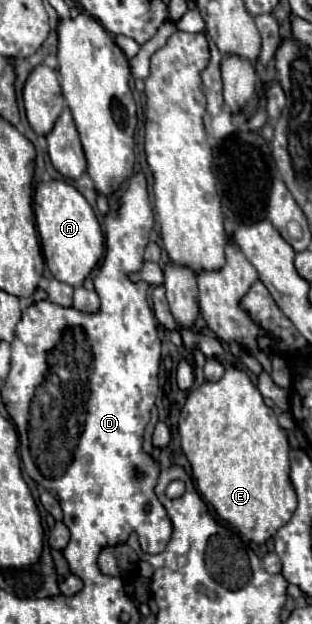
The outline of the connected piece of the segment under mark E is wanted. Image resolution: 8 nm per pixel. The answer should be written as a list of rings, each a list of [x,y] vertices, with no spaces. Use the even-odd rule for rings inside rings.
[[[230,368],[218,382],[204,382],[190,390],[186,404],[180,412],[180,438],[182,450],[192,466],[196,486],[202,498],[216,510],[216,514],[240,530],[248,540],[264,544],[280,526],[284,526],[296,510],[296,492],[290,484],[288,436],[280,428],[276,414],[266,406],[262,394],[244,370]]]

